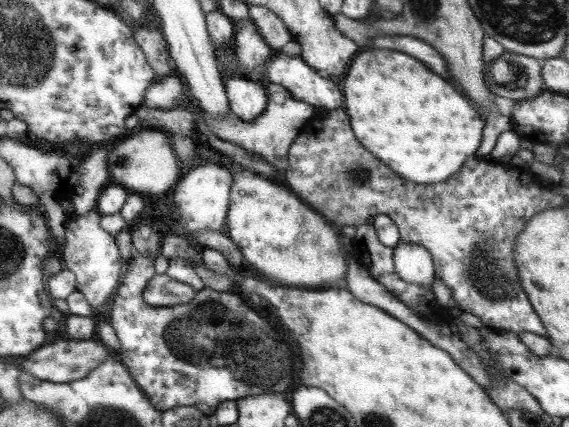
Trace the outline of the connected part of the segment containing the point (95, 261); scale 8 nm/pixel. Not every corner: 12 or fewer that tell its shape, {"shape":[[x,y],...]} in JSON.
{"shape":[[95,210],[64,225],[55,255],[96,311],[116,292],[121,258]]}

